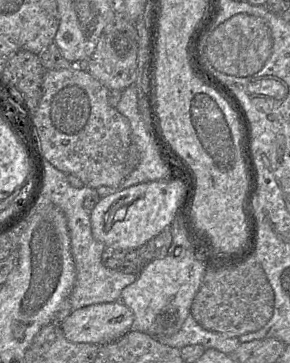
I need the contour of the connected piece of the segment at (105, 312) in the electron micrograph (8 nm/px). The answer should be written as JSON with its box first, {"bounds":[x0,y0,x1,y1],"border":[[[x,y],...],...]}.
{"bounds":[60,300,133,346],"border":[[[119,300],[73,310],[60,327],[70,342],[101,346],[128,333],[133,321],[133,311]]]}

